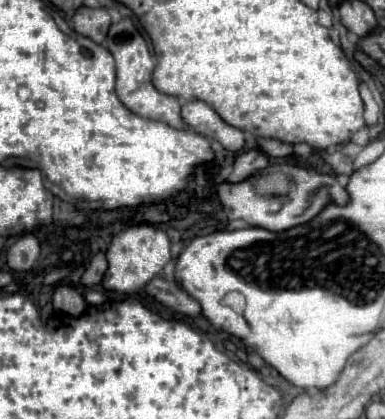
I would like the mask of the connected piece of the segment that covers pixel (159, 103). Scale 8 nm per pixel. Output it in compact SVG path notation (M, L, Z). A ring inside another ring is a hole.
M123 17L121 21L113 23L103 45L107 43L107 49L111 51L111 55L115 57L115 65L117 65L117 95L123 101L123 105L127 109L131 109L135 115L153 119L153 121L163 121L175 129L185 129L185 123L181 119L181 101L177 97L159 93L153 83L151 83L151 75L155 69L153 57L147 49L147 43L143 39L143 35L137 31L135 23L129 17Z

